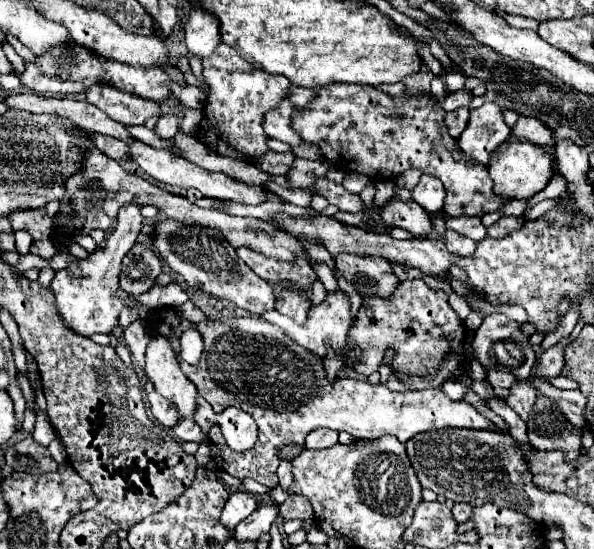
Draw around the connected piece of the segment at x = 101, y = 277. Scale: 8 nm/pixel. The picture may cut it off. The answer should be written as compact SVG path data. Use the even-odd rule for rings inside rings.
M129 204L129 206L121 208L119 224L117 224L115 232L93 254L55 272L51 290L55 292L59 314L69 324L69 328L79 332L81 336L91 336L95 332L109 334L117 326L117 316L125 306L123 298L127 298L127 294L119 288L119 268L121 268L121 260L125 258L125 254L137 242L137 234L141 230L141 220L143 218L141 218L139 206Z

